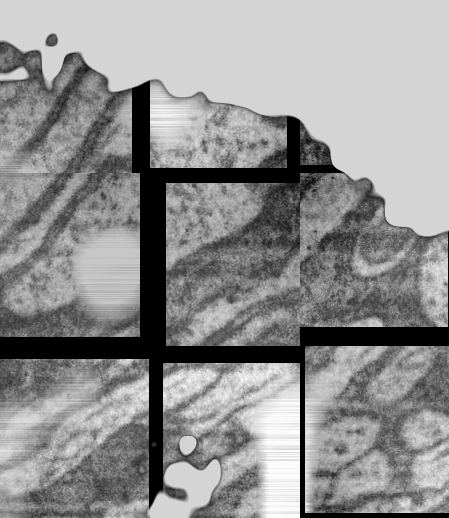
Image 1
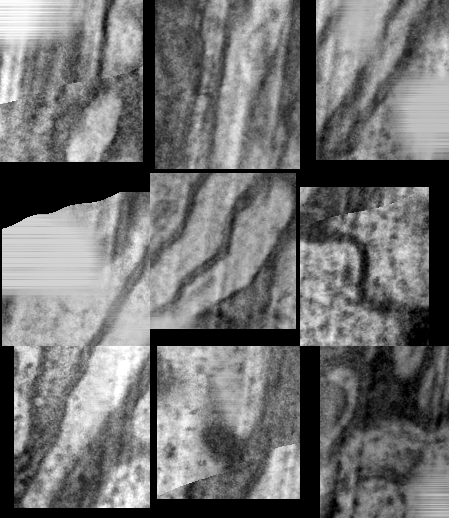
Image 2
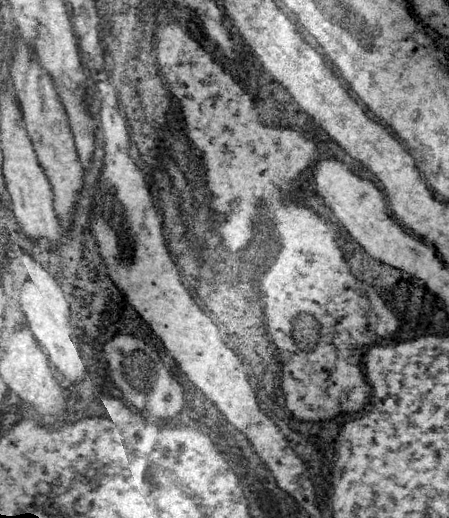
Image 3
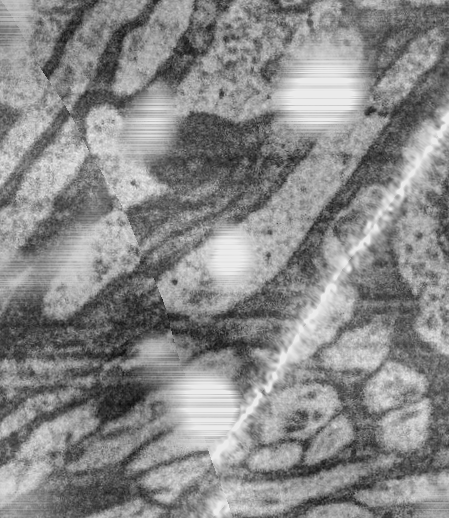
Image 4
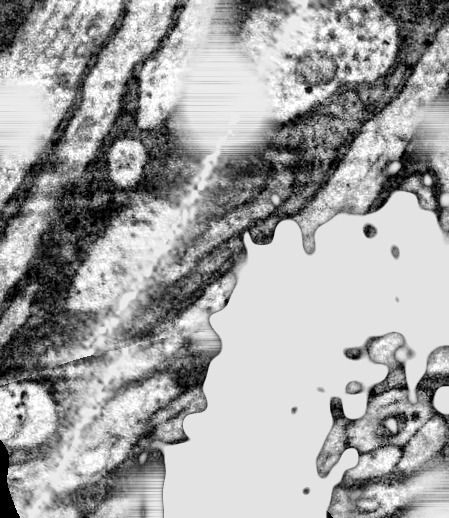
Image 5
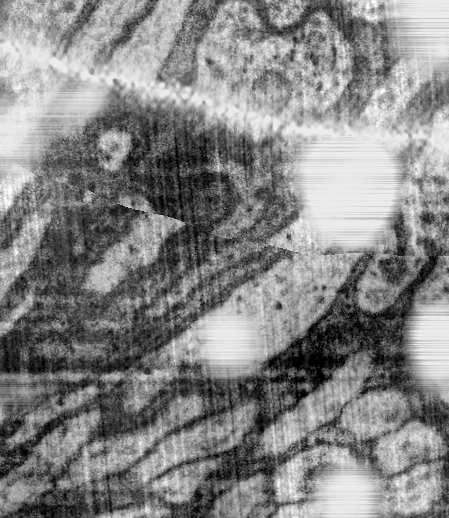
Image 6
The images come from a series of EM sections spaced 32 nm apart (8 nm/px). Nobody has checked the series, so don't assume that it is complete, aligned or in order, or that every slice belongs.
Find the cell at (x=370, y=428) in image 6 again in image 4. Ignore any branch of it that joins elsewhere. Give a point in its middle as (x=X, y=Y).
(x=362, y=350)

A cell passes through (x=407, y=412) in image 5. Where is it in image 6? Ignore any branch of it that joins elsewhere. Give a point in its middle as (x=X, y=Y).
(x=319, y=473)

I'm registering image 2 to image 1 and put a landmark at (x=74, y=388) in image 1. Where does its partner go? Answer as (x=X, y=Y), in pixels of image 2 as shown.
(x=204, y=65)

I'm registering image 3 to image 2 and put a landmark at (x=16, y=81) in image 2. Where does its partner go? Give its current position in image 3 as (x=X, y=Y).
(x=146, y=243)

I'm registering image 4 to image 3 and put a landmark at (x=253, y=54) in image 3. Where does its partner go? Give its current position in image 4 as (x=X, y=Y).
(x=39, y=231)

